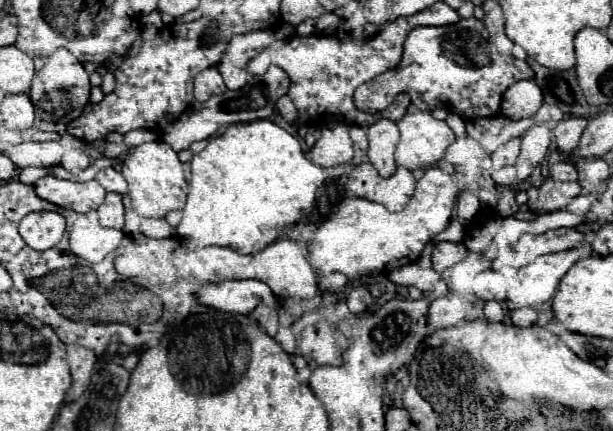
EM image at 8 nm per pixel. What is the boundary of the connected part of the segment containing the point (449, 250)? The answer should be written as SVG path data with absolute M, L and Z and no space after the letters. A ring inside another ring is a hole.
M443 241L436 245L434 251L432 251L432 269L436 273L442 273L450 265L458 263L464 255L466 255L466 251L456 251L456 243Z

